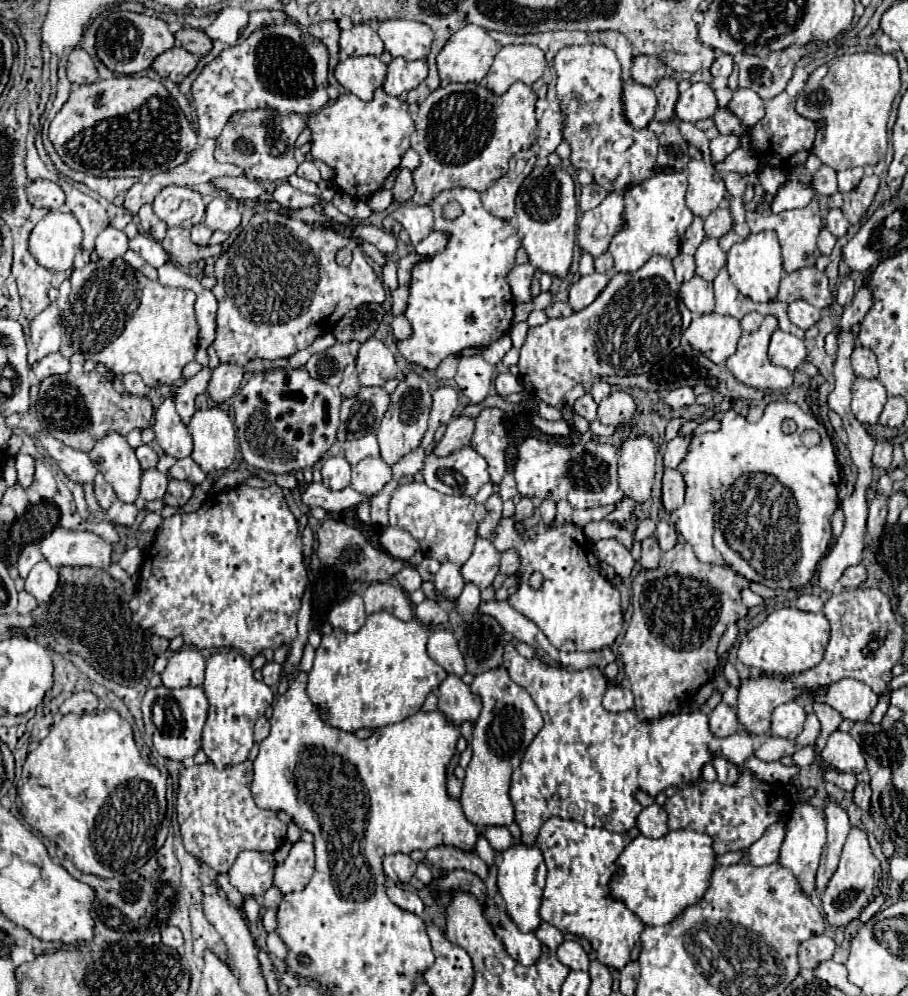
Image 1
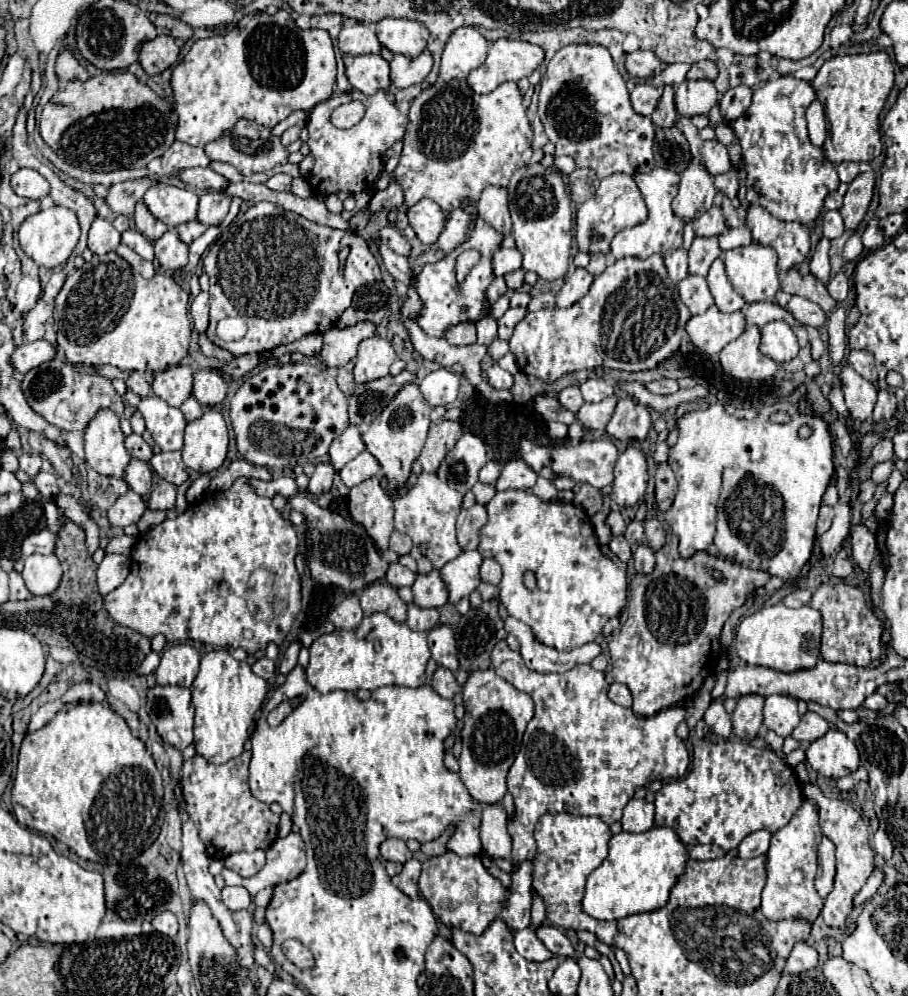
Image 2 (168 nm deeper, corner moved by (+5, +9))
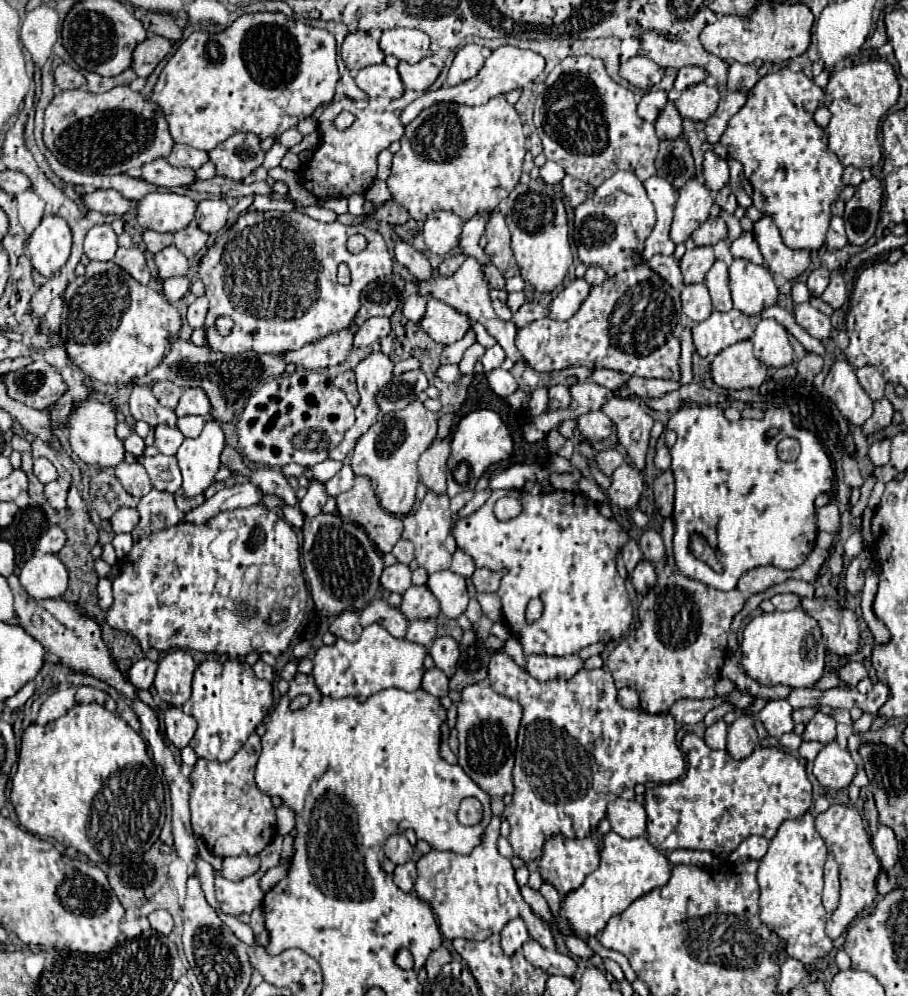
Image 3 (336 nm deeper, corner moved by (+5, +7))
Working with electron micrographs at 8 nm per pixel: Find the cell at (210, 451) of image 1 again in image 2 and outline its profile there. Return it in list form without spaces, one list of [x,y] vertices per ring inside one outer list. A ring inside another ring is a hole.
[[[207,409],[199,419],[189,421],[185,427],[185,445],[181,449],[183,461],[189,469],[209,473],[219,469],[227,455],[229,431],[227,423],[217,409]]]

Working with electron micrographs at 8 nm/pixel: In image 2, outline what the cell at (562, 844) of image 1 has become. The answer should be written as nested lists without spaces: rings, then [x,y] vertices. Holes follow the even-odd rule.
[[[545,813],[535,825],[537,855],[533,859],[533,889],[545,901],[549,923],[591,931],[599,941],[615,947],[615,935],[619,933],[617,921],[601,921],[583,913],[581,901],[587,875],[597,869],[607,857],[607,843],[613,837],[611,829],[599,817],[575,817],[571,813]]]

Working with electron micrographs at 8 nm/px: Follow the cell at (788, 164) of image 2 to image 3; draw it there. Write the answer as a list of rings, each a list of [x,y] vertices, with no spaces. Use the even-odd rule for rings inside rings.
[[[781,67],[779,71],[765,75],[755,83],[747,95],[747,103],[729,121],[721,137],[721,145],[727,147],[729,157],[743,165],[745,177],[753,185],[753,205],[775,221],[789,249],[821,249],[831,223],[831,203],[837,201],[845,189],[841,183],[843,165],[837,155],[827,149],[825,131],[813,121],[813,113],[823,105],[823,99],[823,89],[817,87],[803,71]]]

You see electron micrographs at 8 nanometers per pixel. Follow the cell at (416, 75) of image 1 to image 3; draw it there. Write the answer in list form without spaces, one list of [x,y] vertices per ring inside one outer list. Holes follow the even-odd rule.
[[[427,55],[425,59],[421,59],[415,65],[401,61],[399,63],[399,75],[403,79],[405,89],[427,91],[435,83],[435,79],[439,77],[443,65],[445,63],[443,63],[443,59],[439,55]]]

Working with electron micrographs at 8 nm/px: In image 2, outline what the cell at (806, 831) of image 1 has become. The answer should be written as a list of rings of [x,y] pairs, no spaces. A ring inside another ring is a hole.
[[[805,799],[803,805],[791,817],[789,825],[781,827],[771,837],[771,847],[767,853],[767,885],[763,889],[763,899],[761,899],[761,911],[771,921],[789,919],[789,917],[815,921],[817,915],[821,913],[823,899],[813,887],[813,879],[817,871],[817,847],[823,837],[817,819],[819,815],[815,803]]]

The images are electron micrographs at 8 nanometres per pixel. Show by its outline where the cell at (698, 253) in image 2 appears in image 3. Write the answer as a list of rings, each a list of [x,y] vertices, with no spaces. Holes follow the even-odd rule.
[[[693,247],[687,249],[685,255],[679,261],[681,273],[683,273],[683,283],[691,285],[691,283],[703,283],[707,271],[711,269],[711,265],[715,263],[713,257],[713,247]]]

